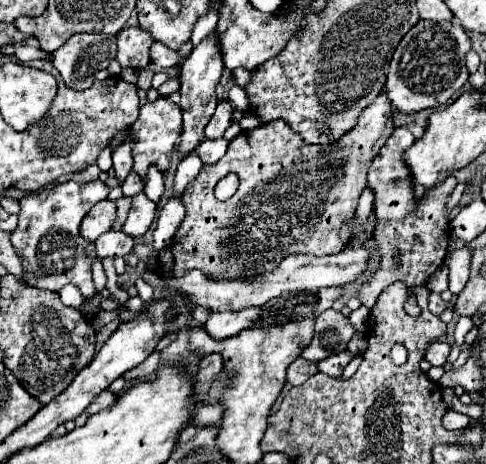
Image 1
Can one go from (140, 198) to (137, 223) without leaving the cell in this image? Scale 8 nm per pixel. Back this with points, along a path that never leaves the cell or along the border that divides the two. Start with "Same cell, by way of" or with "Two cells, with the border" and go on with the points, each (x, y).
Same cell, by way of (140, 223)

